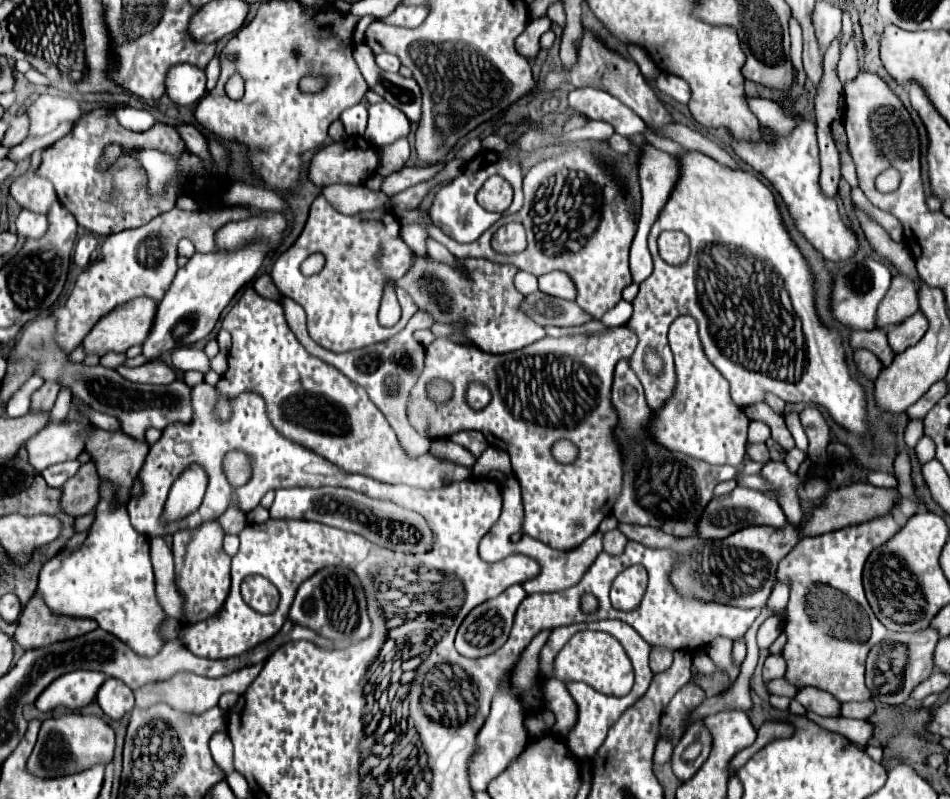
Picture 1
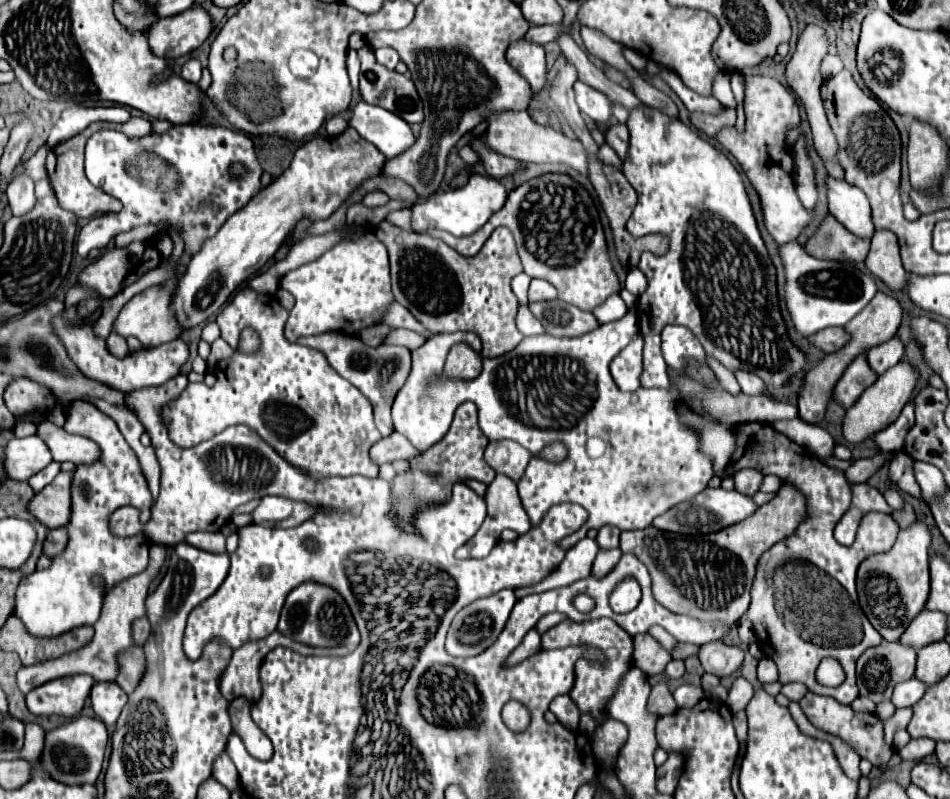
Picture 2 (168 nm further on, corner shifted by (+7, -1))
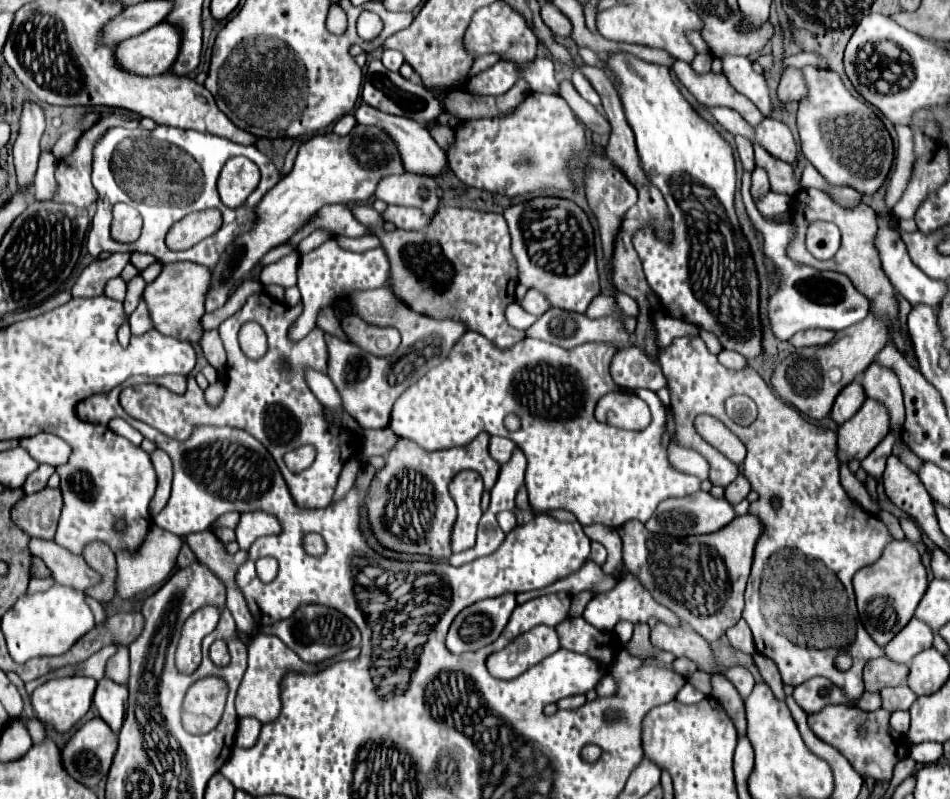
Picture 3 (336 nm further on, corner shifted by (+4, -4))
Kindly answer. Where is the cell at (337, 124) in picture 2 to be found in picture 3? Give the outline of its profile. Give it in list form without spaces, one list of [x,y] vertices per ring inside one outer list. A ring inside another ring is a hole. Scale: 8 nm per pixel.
[[[347,114],[347,116],[343,116],[343,118],[333,126],[333,132],[339,134],[339,136],[345,136],[355,124],[357,124],[357,122],[355,122],[355,116],[353,116],[353,114]]]

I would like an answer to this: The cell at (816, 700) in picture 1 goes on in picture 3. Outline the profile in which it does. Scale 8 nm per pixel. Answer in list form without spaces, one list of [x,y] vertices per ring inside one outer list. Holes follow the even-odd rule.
[[[831,704],[831,706],[825,706],[823,712],[809,714],[809,728],[817,734],[817,738],[837,748],[863,778],[873,778],[877,782],[891,782],[893,768],[899,760],[903,760],[909,754],[909,746],[903,734],[899,736],[895,734],[895,742],[893,742],[893,730],[889,724],[889,716],[891,714],[883,708],[875,712],[863,712],[853,706]],[[861,722],[869,722],[869,740],[861,738],[857,732]]]

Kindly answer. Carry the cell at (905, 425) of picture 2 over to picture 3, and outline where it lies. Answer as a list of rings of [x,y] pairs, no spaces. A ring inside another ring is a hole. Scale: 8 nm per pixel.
[[[887,434],[881,444],[867,456],[861,460],[861,468],[867,472],[867,476],[875,478],[875,480],[881,480],[883,476],[883,470],[885,470],[885,462],[887,458],[891,456],[891,448],[895,444],[895,436],[893,434]]]

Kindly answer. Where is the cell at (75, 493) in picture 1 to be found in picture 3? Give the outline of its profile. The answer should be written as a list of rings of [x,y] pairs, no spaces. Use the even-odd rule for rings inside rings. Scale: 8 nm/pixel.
[[[43,488],[31,496],[25,496],[11,508],[11,520],[31,538],[53,540],[63,498],[59,488]]]

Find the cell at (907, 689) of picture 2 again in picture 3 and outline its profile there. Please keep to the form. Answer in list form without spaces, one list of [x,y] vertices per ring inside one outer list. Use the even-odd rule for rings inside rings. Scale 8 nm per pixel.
[[[901,684],[901,686],[895,686],[895,688],[883,688],[881,692],[881,704],[885,710],[889,712],[895,712],[895,710],[909,710],[911,704],[915,702],[915,692]]]

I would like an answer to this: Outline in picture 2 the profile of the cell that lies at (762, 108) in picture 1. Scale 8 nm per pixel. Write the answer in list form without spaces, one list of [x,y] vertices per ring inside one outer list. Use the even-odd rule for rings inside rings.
[[[720,71],[714,79],[712,85],[712,95],[724,105],[724,107],[736,107],[736,99],[734,99],[734,93],[732,93],[730,86],[731,73],[724,73]]]

